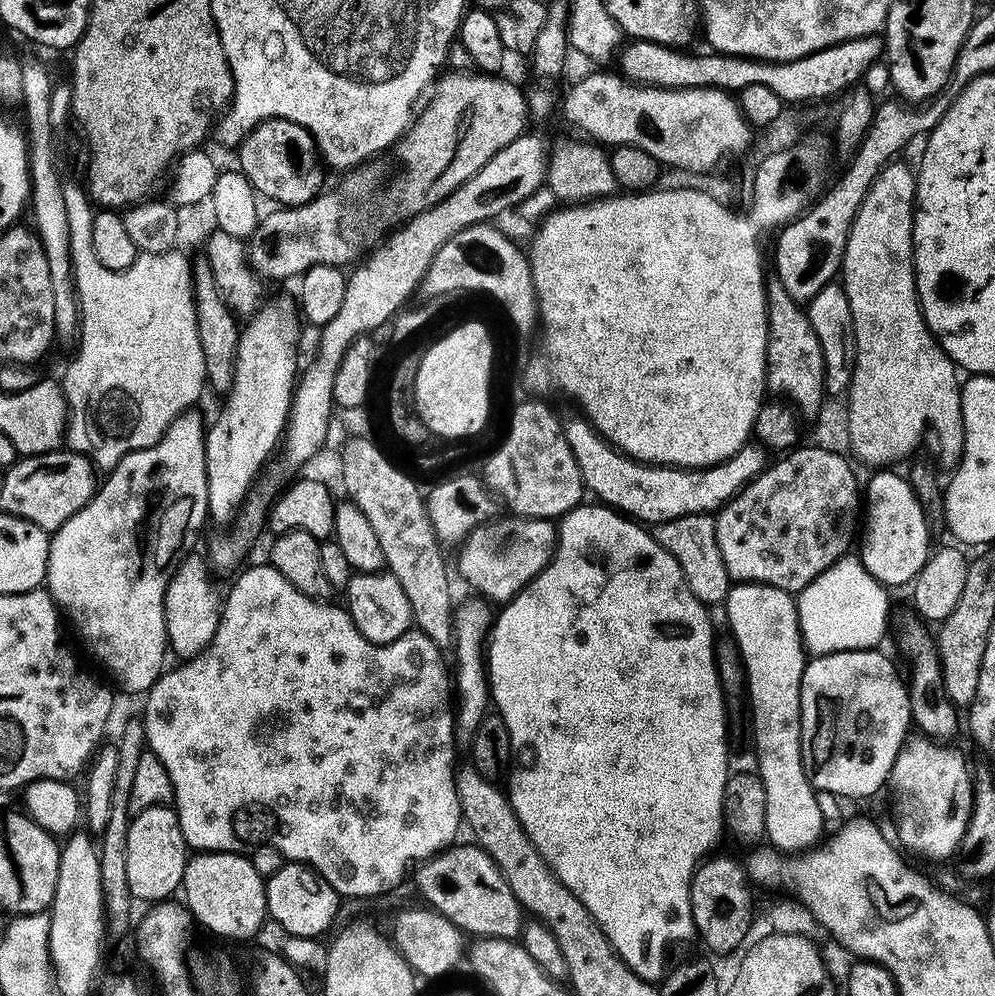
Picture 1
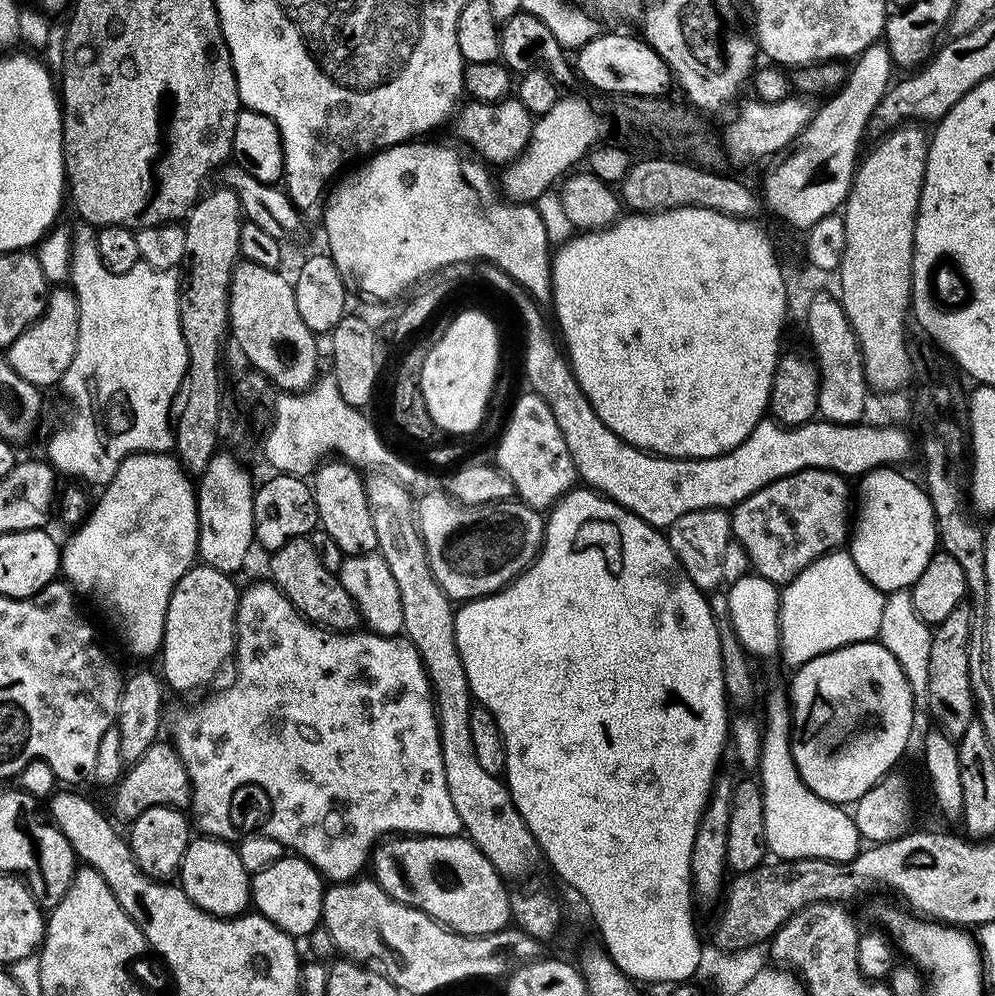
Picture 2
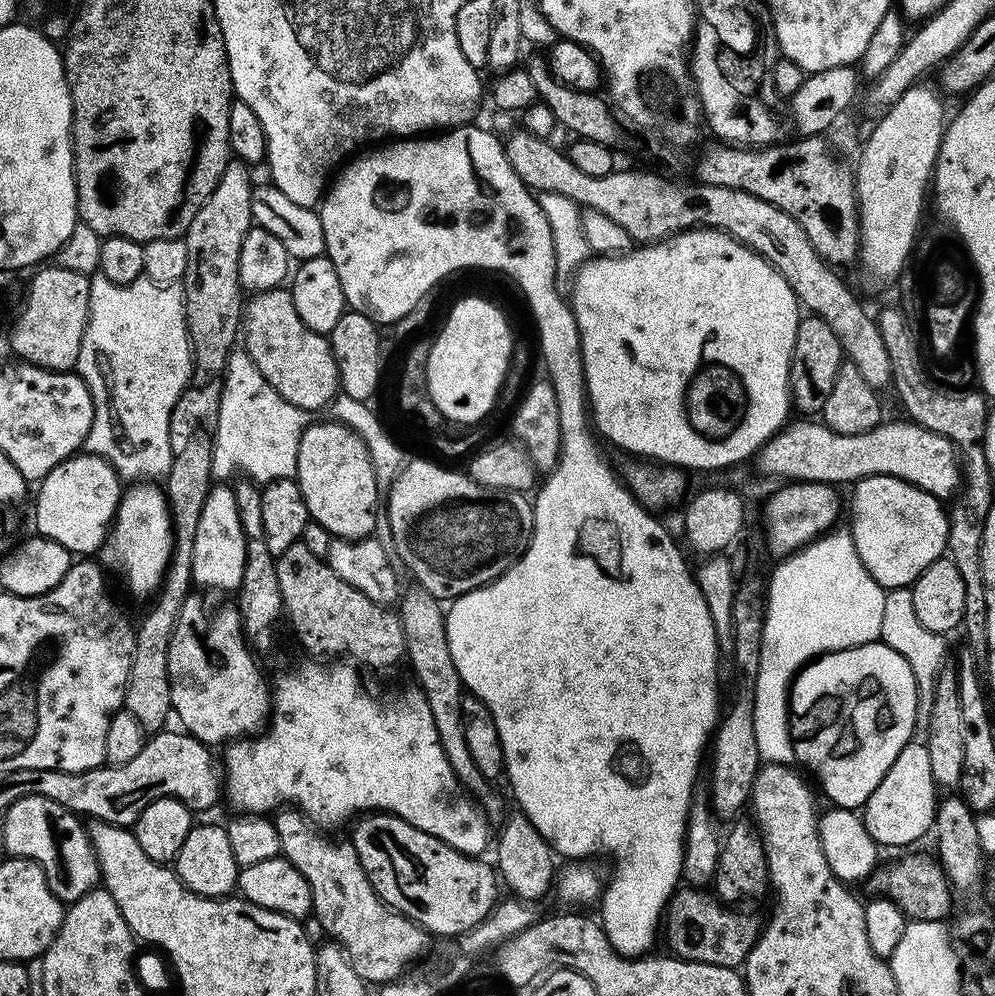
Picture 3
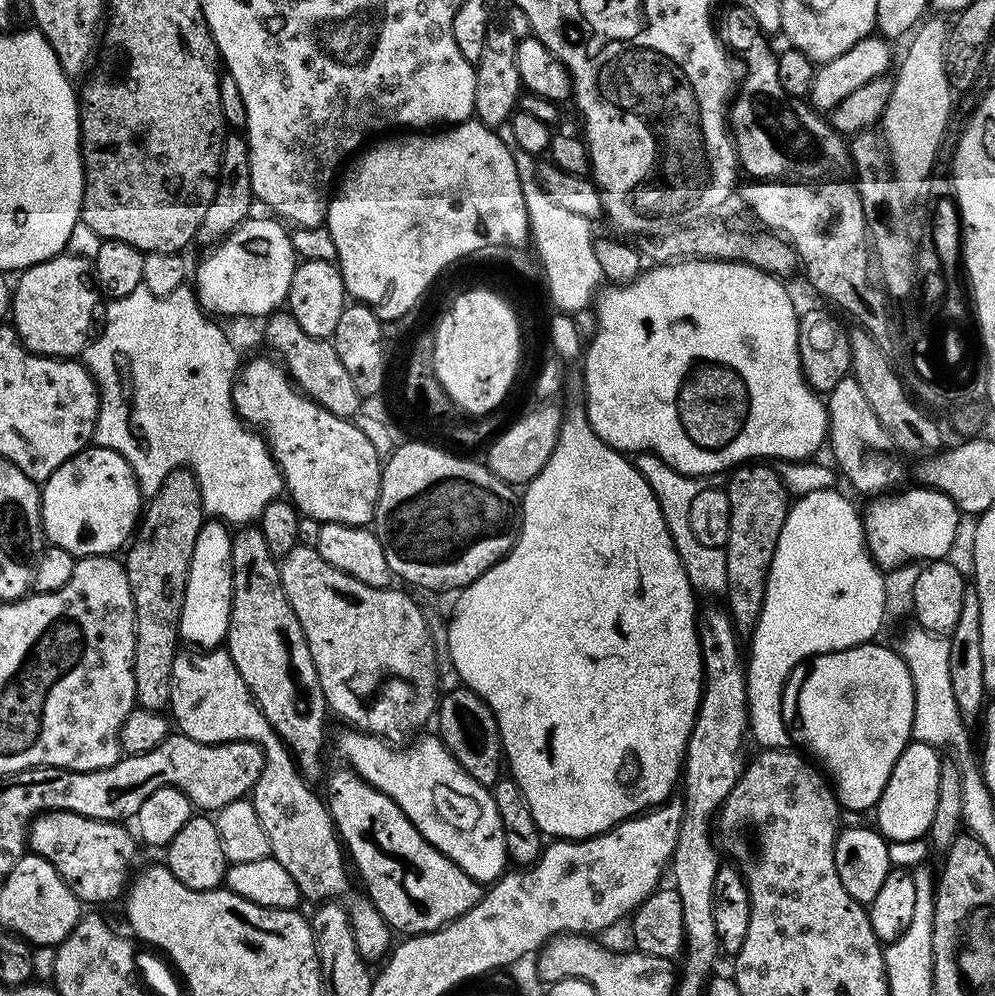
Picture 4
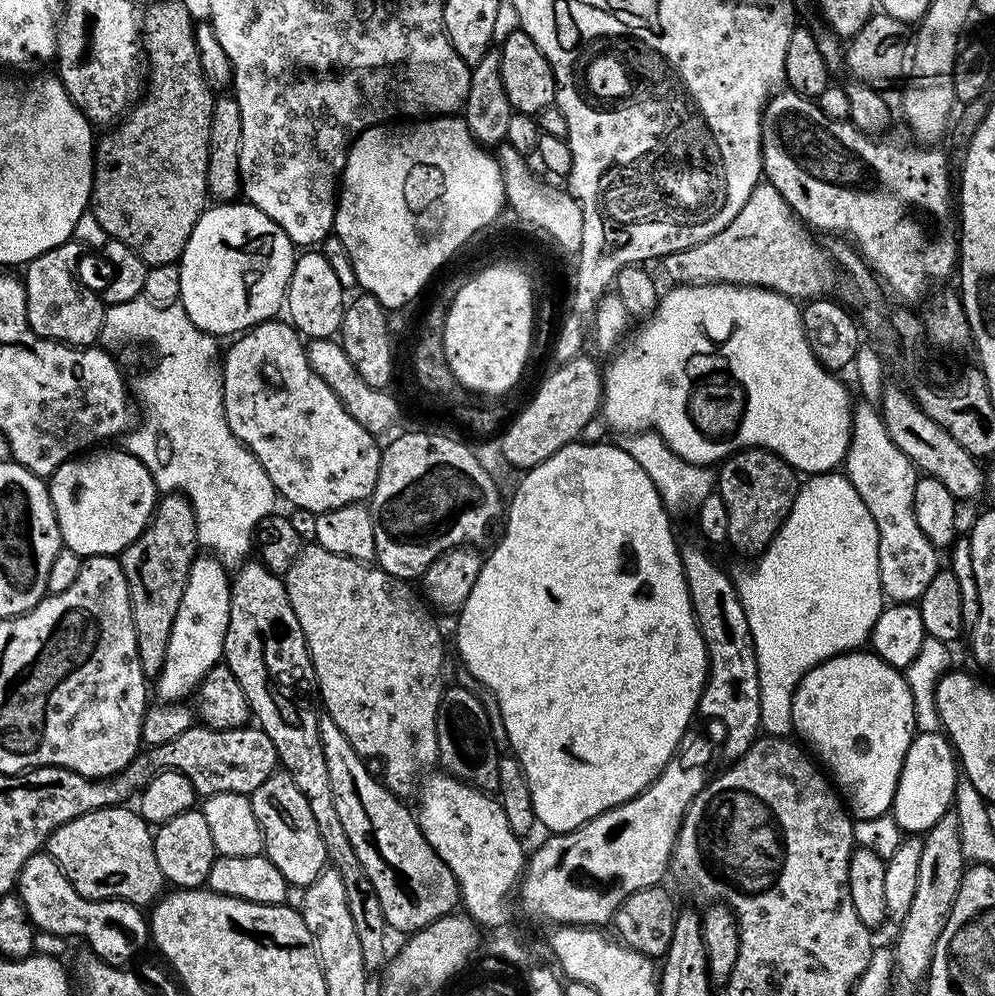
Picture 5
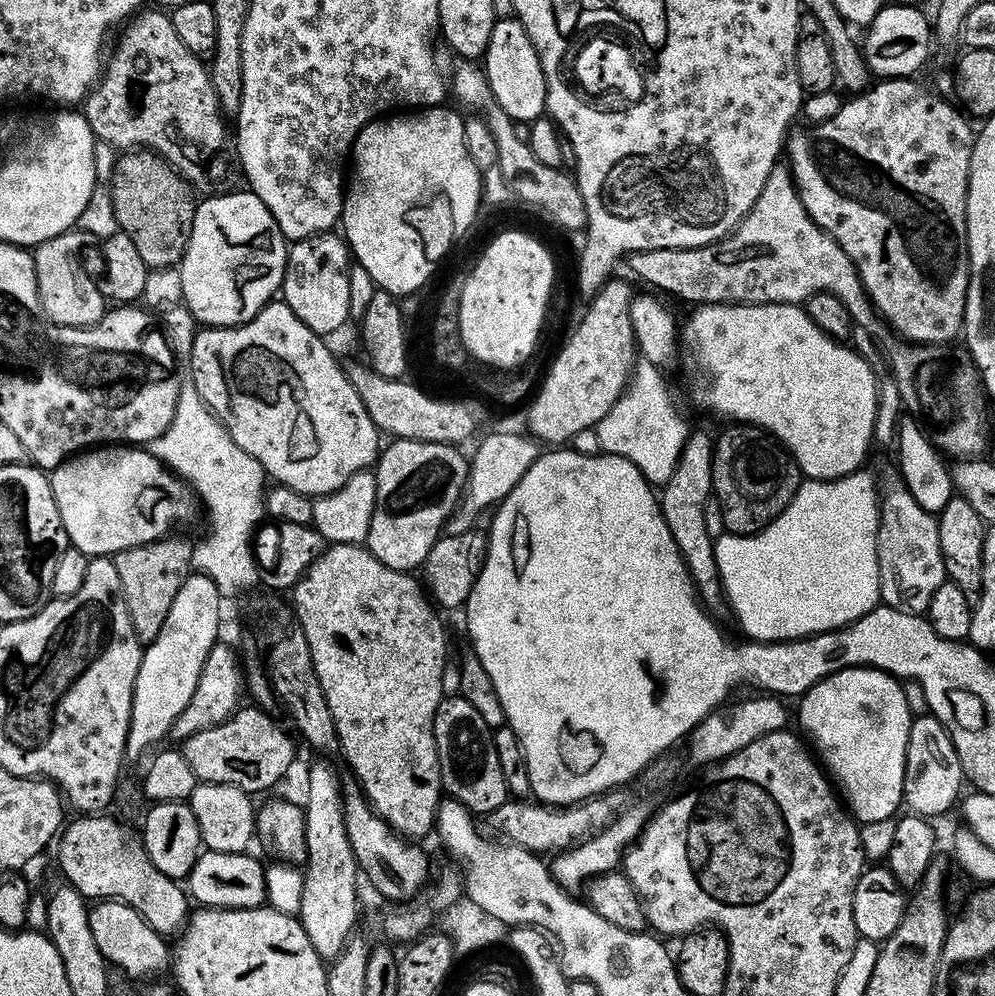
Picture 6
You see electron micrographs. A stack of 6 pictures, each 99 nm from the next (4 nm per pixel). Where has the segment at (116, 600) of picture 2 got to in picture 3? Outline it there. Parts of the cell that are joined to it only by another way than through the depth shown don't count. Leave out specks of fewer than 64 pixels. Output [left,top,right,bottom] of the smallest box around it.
[98,482,172,597]

